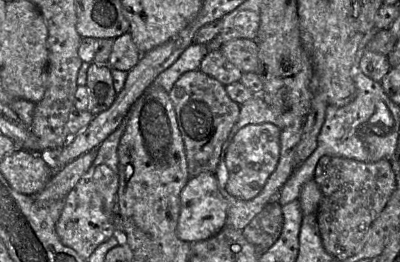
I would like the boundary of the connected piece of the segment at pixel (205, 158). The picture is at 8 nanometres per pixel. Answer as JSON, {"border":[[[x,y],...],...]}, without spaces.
{"border":[[[199,69],[184,73],[172,87],[169,97],[184,143],[189,179],[202,172],[215,173],[222,146],[239,118],[240,105],[229,97],[225,85]]]}

